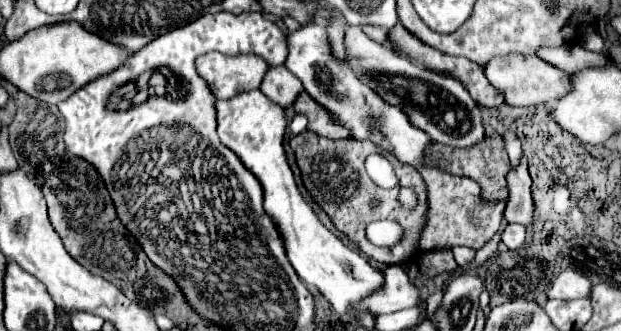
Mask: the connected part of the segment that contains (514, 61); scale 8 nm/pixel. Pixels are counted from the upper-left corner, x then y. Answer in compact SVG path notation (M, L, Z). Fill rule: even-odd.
M513 52L511 56L497 56L491 58L485 64L485 74L491 80L495 88L499 88L505 96L505 104L511 106L531 106L531 104L543 104L547 100L555 100L555 96L563 96L567 88L567 74L561 72L559 68L543 62L537 56L523 56L519 52Z

